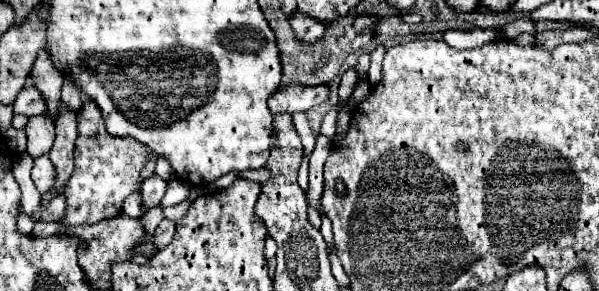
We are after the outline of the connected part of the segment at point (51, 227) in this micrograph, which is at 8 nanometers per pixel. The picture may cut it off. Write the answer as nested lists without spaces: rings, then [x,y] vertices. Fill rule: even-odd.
[[[36,222],[32,230],[32,235],[40,238],[46,238],[55,235],[64,228],[60,222]]]

